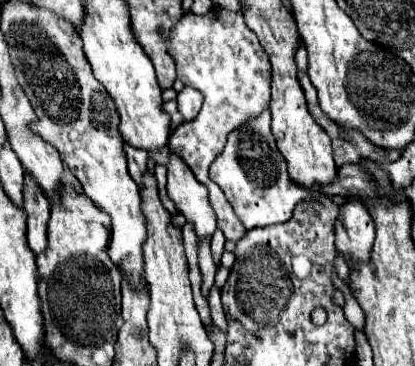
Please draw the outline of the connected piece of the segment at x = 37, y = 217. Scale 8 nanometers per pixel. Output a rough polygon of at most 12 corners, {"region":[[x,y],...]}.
{"region":[[24,172],[24,212],[34,254],[46,248],[50,200]]}

